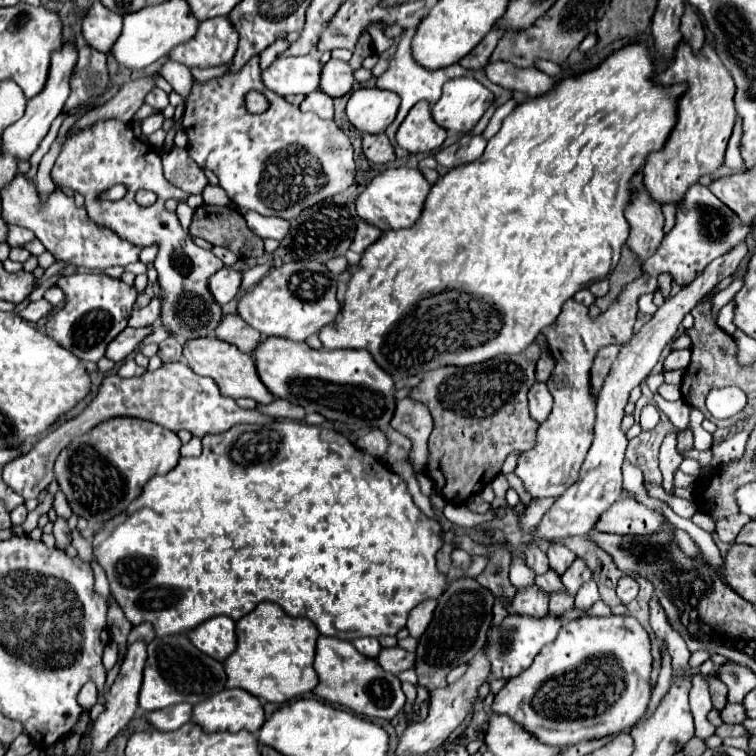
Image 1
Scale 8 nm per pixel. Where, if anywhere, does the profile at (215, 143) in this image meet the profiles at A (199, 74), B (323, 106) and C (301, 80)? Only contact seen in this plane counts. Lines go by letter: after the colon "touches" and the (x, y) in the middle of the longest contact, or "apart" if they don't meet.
A: touches (210, 79)
B: touches (315, 113)
C: touches (268, 87)

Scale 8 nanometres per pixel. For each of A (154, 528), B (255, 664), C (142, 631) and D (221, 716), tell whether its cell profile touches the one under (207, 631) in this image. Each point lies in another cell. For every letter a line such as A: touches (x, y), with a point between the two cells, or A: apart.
A: touches (213, 617)
B: touches (236, 643)
C: apart
D: apart

